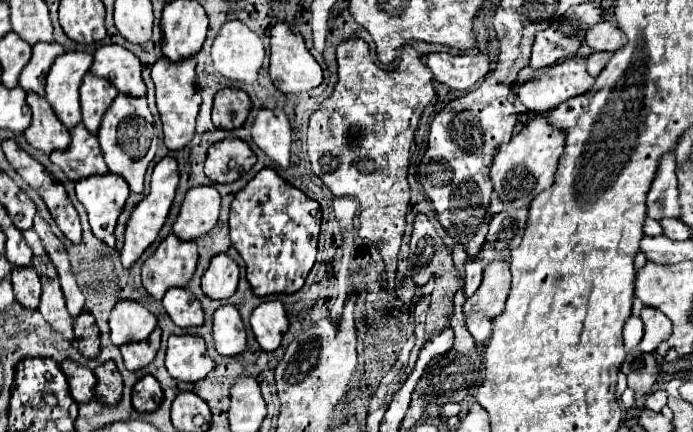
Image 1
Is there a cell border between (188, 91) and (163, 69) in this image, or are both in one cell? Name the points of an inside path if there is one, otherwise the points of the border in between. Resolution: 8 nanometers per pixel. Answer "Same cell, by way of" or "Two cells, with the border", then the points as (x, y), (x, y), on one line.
Same cell, by way of (177, 89)

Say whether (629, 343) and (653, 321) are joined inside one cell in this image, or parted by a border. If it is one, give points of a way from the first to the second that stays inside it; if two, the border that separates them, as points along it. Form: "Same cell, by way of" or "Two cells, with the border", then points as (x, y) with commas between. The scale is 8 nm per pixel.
Two cells, with the border (638, 348), (645, 332), (644, 325), (640, 317)

